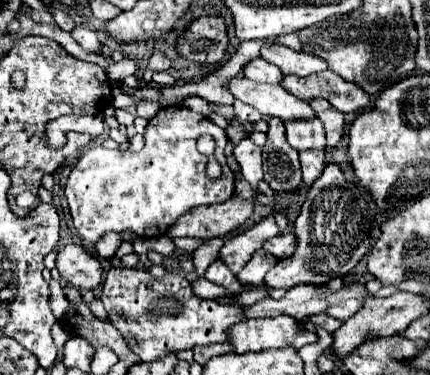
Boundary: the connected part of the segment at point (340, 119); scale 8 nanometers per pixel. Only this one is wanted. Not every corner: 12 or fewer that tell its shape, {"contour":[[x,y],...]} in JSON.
{"contour":[[323,98],[311,108],[323,122],[327,146],[339,146],[345,114],[333,110]]}

